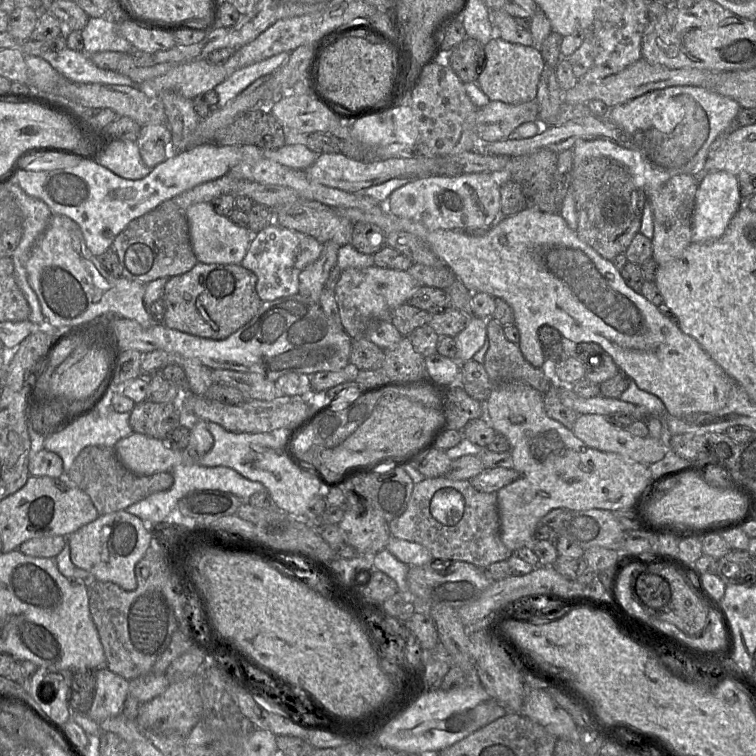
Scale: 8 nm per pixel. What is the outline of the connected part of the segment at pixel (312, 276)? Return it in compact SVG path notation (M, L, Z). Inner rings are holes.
M332 241L323 244L320 257L300 272L298 293L319 302L331 272L337 267L338 248Z

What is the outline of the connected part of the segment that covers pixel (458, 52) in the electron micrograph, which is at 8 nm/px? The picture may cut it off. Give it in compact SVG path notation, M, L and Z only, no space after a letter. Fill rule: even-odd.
M468 36L449 53L444 53L444 59L462 82L476 83L486 64L486 53L479 41Z

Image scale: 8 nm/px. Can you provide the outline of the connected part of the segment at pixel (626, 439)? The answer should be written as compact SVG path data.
M579 414L572 428L573 433L591 448L612 452L635 462L651 465L663 459L669 446L653 437L638 437L631 434L626 428L611 424L607 418L600 414Z

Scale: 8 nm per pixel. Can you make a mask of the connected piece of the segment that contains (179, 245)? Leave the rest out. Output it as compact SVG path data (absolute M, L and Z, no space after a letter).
M173 199L161 203L154 210L134 219L115 238L111 247L119 258L122 275L129 280L147 283L162 277L172 277L190 271L198 262L189 238L186 209L178 206Z

